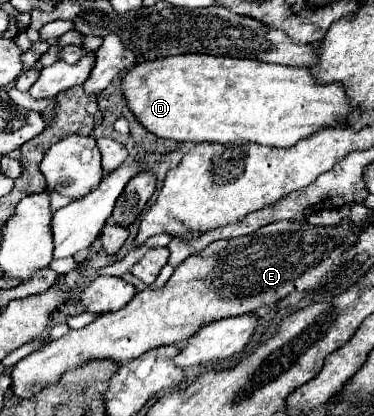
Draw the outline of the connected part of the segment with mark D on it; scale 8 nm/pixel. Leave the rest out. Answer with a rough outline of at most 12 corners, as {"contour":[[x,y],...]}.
{"contour":[[197,53],[133,65],[149,133],[291,147],[341,125],[343,85]]}

